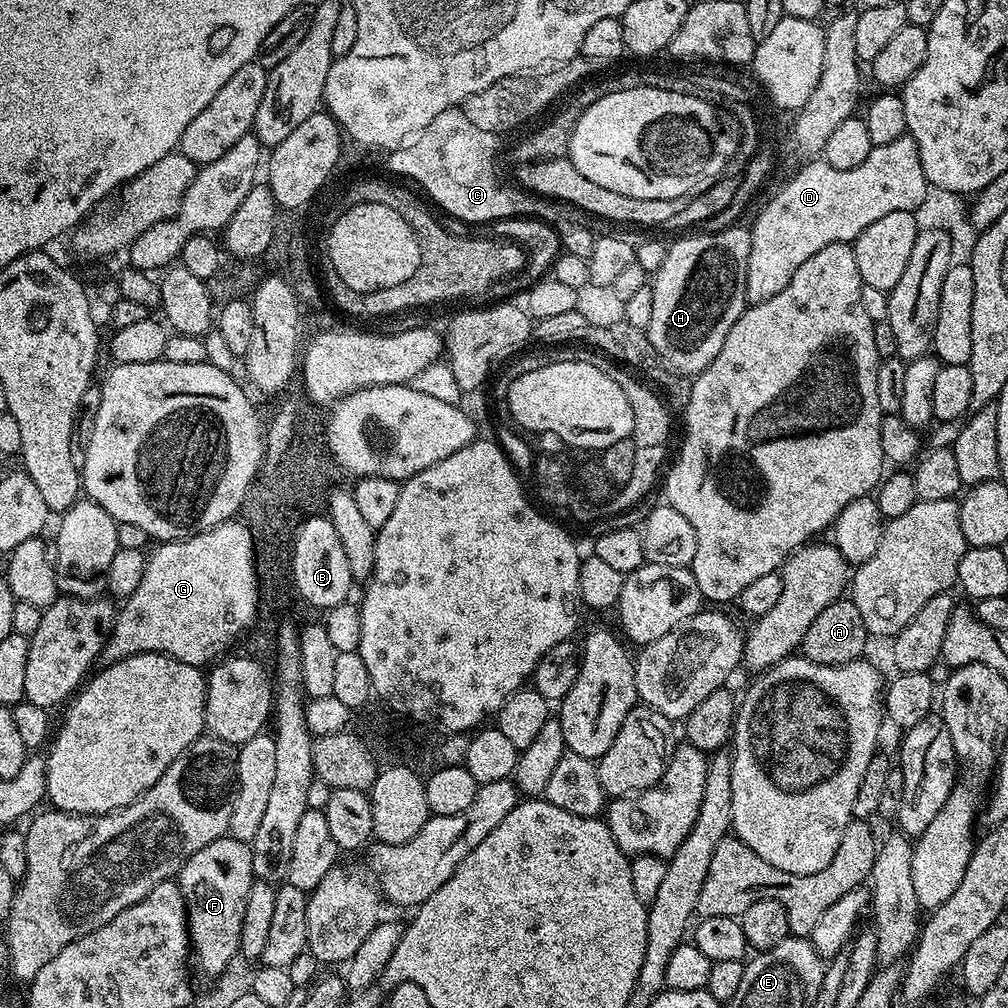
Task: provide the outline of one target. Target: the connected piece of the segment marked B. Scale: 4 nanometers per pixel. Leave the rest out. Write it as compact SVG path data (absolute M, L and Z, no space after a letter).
M312 514L307 517L295 529L294 539L291 541L292 548L292 568L290 564L290 584L296 592L309 604L312 608L320 608L319 610L327 610L345 603L349 599L348 596L354 587L354 581L350 574L350 566L346 563L346 553L342 550L342 542L338 538L338 533L334 531L334 526L327 515Z

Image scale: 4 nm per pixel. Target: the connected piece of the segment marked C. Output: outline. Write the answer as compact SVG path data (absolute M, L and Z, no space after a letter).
M463 107L447 108L442 110L442 114L438 114L438 118L434 118L434 122L430 122L430 126L416 133L399 148L391 149L387 153L388 164L398 175L409 176L413 180L411 181L413 185L421 184L445 208L448 216L456 216L464 221L465 225L484 224L487 220L495 222L516 218L525 213L522 211L528 204L522 198L521 191L511 192L510 189L504 188L499 174L496 173L496 140L498 140L497 133L487 132L474 126L474 122L466 118Z

